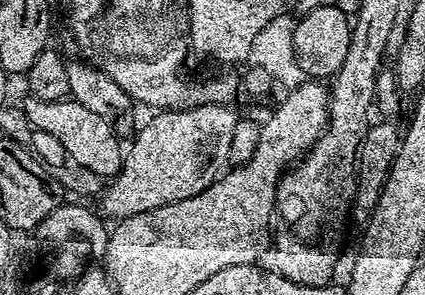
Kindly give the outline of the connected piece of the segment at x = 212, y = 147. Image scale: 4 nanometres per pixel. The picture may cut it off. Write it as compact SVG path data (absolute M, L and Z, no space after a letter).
M201 104L195 108L155 111L151 115L154 117L142 129L139 127L133 133L134 141L131 142L130 148L128 144L125 149L122 168L116 179L105 185L100 196L101 215L106 218L114 216L115 221L120 221L132 214L144 214L160 206L179 204L184 202L184 198L192 198L212 186L230 164L232 130L236 130L236 122L240 118L239 113L234 113L232 109L230 104Z

